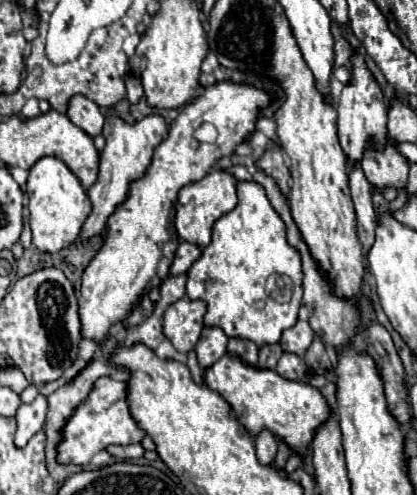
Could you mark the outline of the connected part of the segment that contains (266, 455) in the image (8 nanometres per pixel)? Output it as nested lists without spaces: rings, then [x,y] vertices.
[[[265,429],[255,437],[257,445],[257,459],[261,465],[273,465],[275,453],[277,453],[277,439]]]

